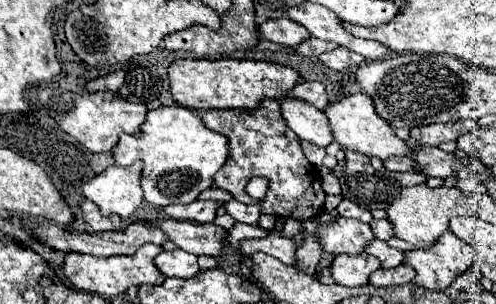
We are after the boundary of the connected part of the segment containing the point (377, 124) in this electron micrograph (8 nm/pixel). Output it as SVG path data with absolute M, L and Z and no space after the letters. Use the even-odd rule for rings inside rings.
M354 94L346 96L336 104L330 104L326 110L326 116L334 130L334 140L346 148L346 150L358 150L366 156L380 156L382 160L388 160L390 156L412 156L416 146L410 140L402 140L394 134L392 126L376 114L376 108L372 104L372 98L366 94Z

